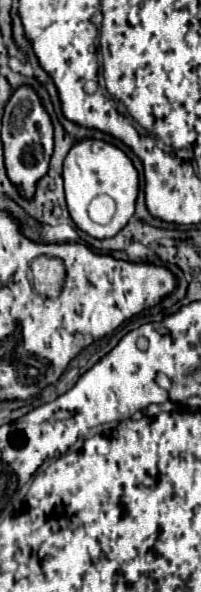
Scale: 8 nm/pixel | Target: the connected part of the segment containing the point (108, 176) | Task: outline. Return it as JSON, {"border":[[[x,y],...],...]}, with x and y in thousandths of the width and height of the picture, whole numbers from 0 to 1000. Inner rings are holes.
{"border":[[[418,233],[398,240],[378,240],[328,270],[318,270],[318,321],[328,321],[328,341],[338,341],[338,358],[368,372],[368,378],[448,395],[458,402],[557,402],[577,399],[667,365],[677,358],[677,334],[687,334],[687,318],[697,318],[697,304],[687,304],[687,287],[667,284],[657,270],[567,243],[517,240],[517,236],[478,236],[478,233]],[[478,328],[537,328],[577,338],[577,361],[547,372],[547,378],[527,382],[488,382],[438,368],[438,345]]]}

